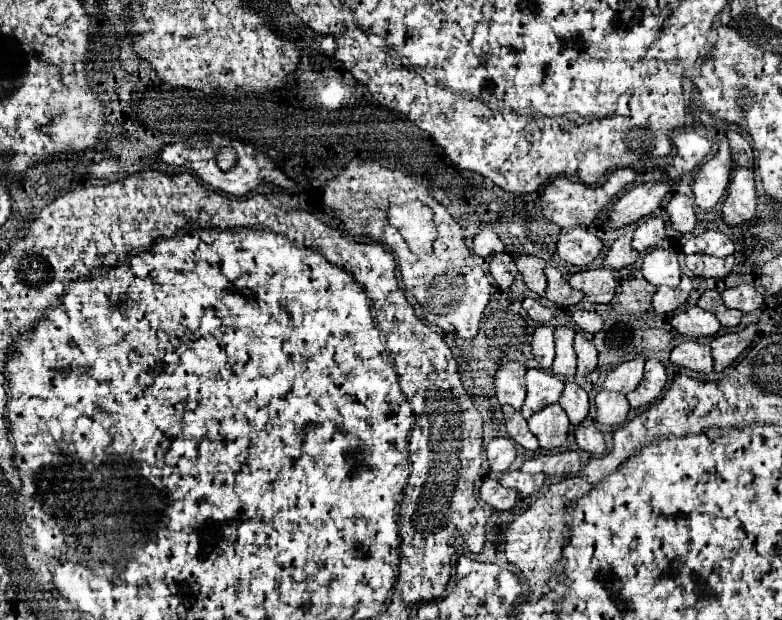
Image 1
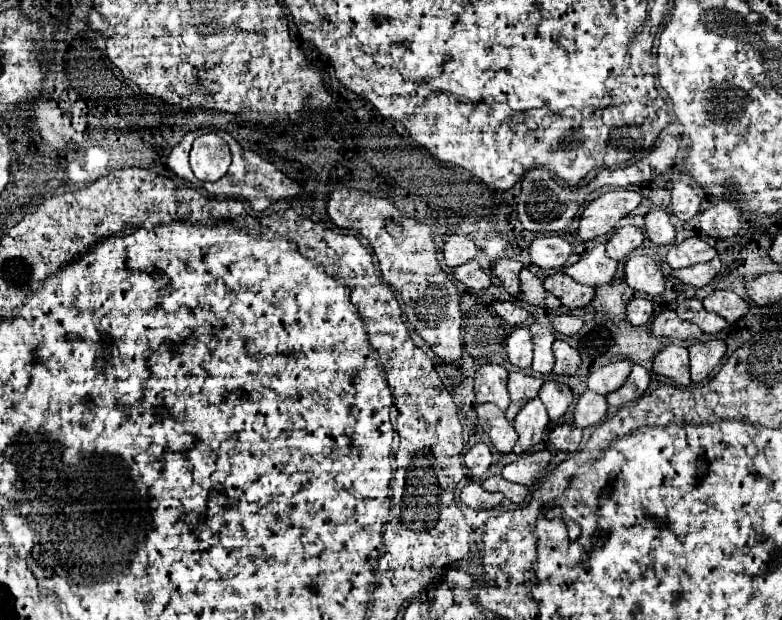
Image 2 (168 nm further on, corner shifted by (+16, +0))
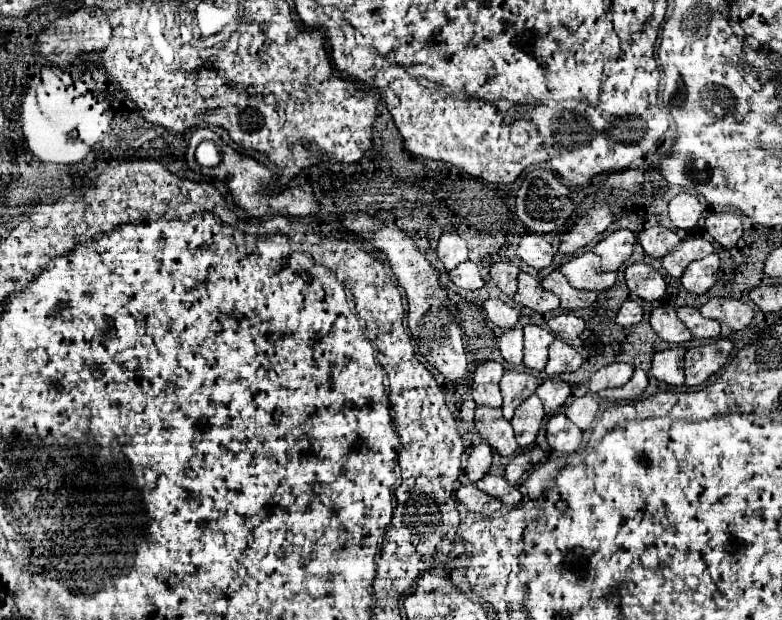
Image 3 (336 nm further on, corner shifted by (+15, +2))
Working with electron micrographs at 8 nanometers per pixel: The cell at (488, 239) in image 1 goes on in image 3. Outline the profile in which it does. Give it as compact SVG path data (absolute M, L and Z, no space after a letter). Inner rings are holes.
M445 233L441 235L439 239L439 245L437 245L437 255L439 259L443 261L443 265L447 267L447 271L455 269L459 263L467 261L467 255L469 255L469 247L465 243L465 239L457 233Z

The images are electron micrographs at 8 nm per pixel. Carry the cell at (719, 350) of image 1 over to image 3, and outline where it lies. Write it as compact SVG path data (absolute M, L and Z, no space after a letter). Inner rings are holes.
M717 339L709 345L691 347L685 353L685 385L695 387L705 383L727 363L731 347L729 339Z

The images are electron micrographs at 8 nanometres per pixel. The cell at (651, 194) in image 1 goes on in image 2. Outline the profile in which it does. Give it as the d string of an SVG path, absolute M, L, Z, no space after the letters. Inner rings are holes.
M610 191L594 199L580 217L578 241L592 241L606 235L616 227L616 223L630 215L640 203L638 191Z

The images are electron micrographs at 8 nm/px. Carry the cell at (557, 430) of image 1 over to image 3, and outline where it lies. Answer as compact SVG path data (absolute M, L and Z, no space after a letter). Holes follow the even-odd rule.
M531 395L529 399L525 399L517 407L511 425L515 429L515 437L517 437L519 447L529 447L535 443L535 437L539 433L543 417L545 417L545 409L543 409L543 403L537 395Z

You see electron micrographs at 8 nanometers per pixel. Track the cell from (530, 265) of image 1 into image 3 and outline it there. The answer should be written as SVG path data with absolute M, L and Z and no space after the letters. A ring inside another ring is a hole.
M509 261L493 263L489 275L505 295L509 295L509 297L515 295L515 291L517 291L517 275L519 275L519 267L517 265L513 265Z

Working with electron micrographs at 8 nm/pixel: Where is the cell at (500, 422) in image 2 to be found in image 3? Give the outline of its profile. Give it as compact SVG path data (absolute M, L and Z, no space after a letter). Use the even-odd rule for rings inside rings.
M477 407L475 409L475 427L481 437L501 455L513 455L517 451L517 441L513 435L513 427L505 421L501 409L493 407Z

